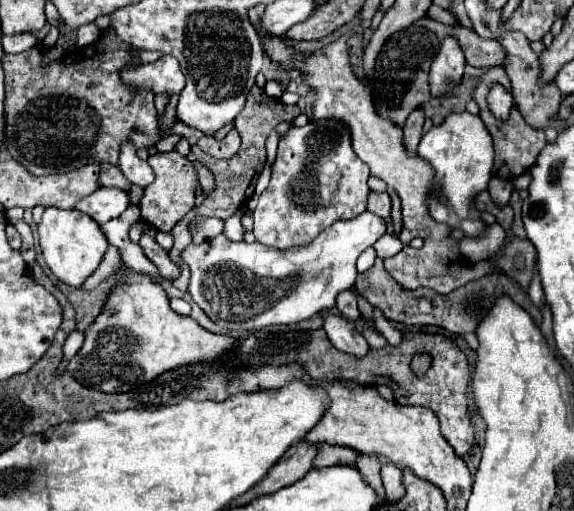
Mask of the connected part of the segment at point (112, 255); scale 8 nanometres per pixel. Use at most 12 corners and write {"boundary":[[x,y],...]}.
{"boundary":[[109,247],[97,271],[83,283],[95,289],[121,265],[119,251]]}

